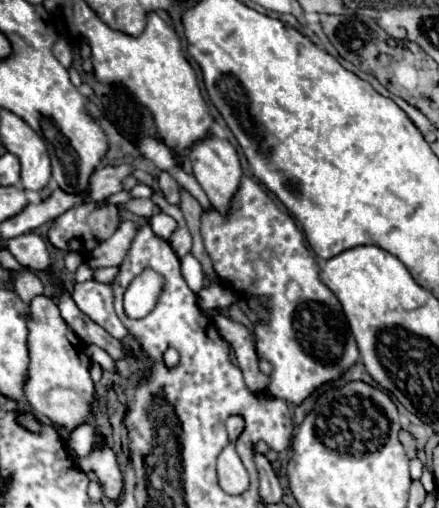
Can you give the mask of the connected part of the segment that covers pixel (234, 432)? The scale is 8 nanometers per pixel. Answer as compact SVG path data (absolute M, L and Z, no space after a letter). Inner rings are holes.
M230 415L226 421L226 429L230 439L240 439L242 431L244 431L244 417L242 415Z

